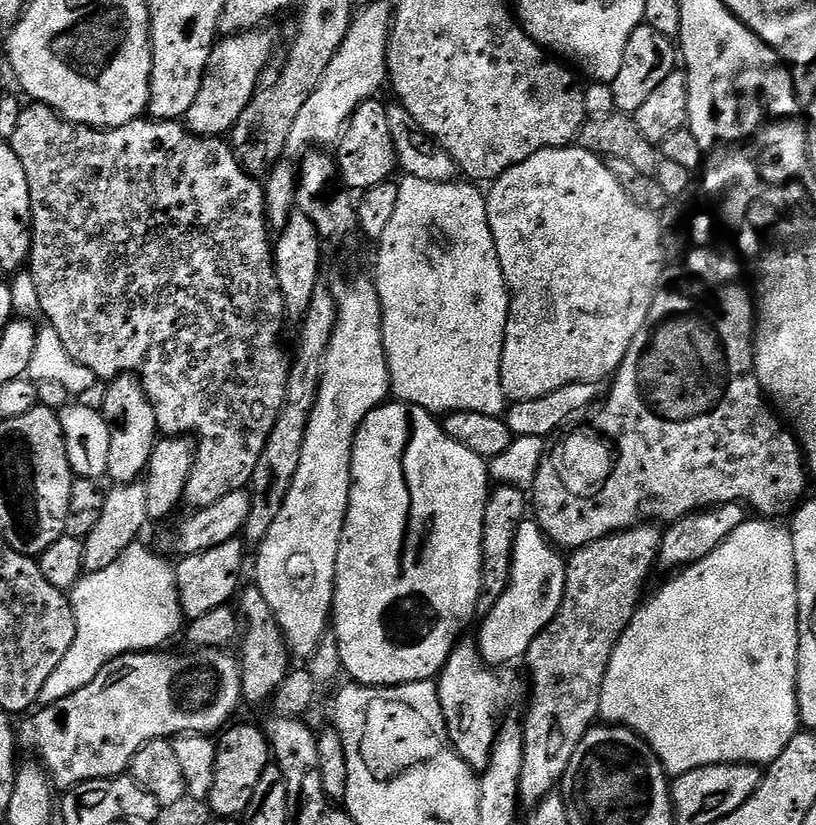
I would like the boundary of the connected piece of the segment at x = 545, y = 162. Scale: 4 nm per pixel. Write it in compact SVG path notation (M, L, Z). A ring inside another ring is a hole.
M579 146L567 148L547 148L538 150L526 162L518 162L518 166L510 166L496 180L491 181L487 189L488 221L494 234L494 246L498 250L498 262L502 262L502 274L508 283L510 310L506 322L506 342L502 346L502 390L509 401L542 398L542 394L554 394L554 390L562 390L562 386L571 384L594 384L604 382L620 369L620 363L626 358L626 350L630 350L630 342L634 342L634 334L642 330L642 322L646 322L646 314L650 314L650 306L656 297L657 288L661 287L664 268L664 240L666 232L662 220L657 213L642 210L626 190L622 190L618 178L610 174L607 163L595 156L590 150Z

